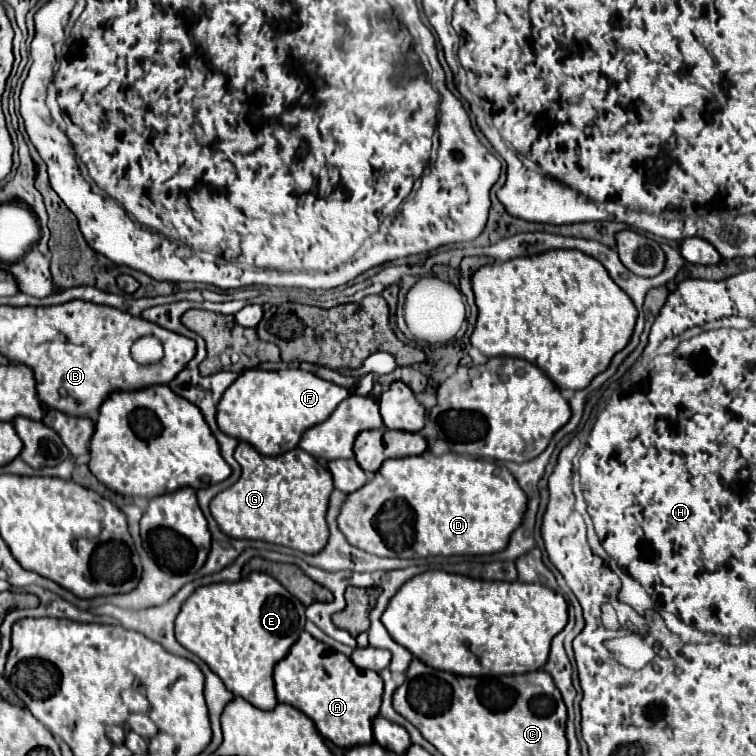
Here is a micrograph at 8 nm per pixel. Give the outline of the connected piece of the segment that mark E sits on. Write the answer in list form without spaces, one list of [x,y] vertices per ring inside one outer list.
[[[250,572],[246,578],[238,582],[220,582],[220,584],[208,584],[196,588],[182,604],[178,616],[176,616],[176,640],[196,654],[200,660],[204,660],[214,674],[218,674],[224,682],[224,686],[240,698],[246,698],[250,704],[258,708],[274,708],[278,704],[274,694],[274,682],[272,682],[272,670],[276,662],[280,662],[290,646],[298,640],[298,636],[304,632],[304,604],[292,596],[278,580],[264,572]]]

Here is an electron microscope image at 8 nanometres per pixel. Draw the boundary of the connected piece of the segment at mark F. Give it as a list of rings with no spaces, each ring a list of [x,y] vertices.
[[[246,370],[220,398],[216,422],[224,434],[252,444],[264,456],[278,456],[294,450],[304,430],[324,422],[350,396],[350,390],[306,370]]]

